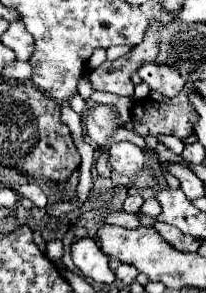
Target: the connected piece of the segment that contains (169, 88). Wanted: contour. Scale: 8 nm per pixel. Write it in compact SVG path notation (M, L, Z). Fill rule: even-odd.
M149 61L149 63L143 63L137 73L149 85L151 91L157 91L167 99L177 95L185 87L185 81L181 79L179 71L173 65Z

